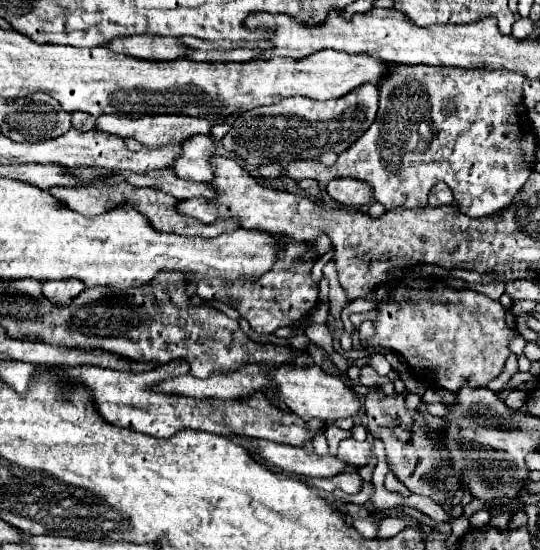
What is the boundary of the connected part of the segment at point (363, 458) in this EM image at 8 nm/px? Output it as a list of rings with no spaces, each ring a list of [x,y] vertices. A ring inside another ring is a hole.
[[[344,439],[338,447],[340,459],[354,463],[356,467],[364,467],[370,461],[370,443],[368,441],[356,441],[356,439]]]

